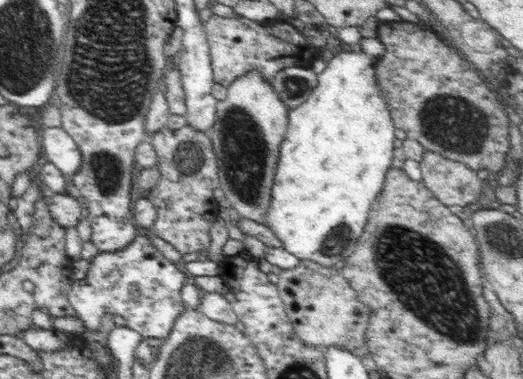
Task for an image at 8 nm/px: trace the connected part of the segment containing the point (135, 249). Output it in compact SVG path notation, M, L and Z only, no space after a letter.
M136 235L134 240L115 252L100 252L90 261L87 277L73 281L68 303L87 330L98 330L105 313L121 315L129 329L134 329L144 338L165 339L175 319L185 311L181 288L187 281L185 271L165 258L151 244L151 238Z

